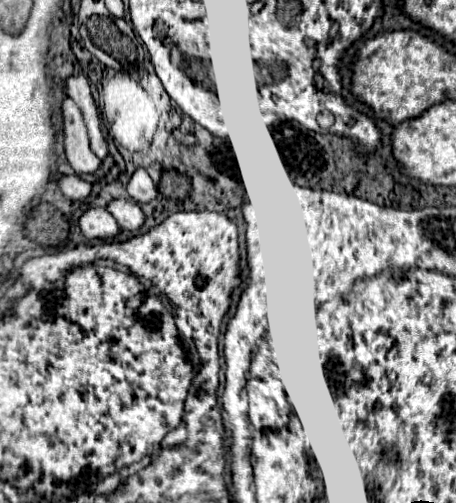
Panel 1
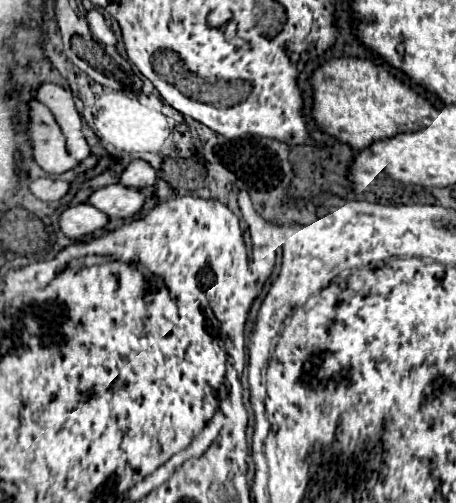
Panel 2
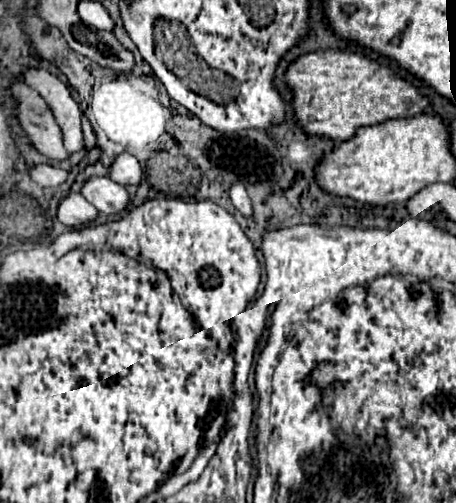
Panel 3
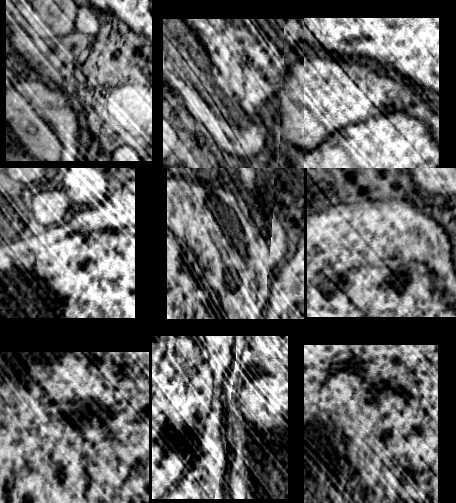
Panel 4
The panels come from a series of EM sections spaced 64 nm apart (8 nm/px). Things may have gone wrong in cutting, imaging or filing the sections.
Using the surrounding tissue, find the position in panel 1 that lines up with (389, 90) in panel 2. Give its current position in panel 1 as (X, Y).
(420, 62)

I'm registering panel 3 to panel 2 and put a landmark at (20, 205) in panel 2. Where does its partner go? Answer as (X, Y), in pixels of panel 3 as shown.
(28, 195)

